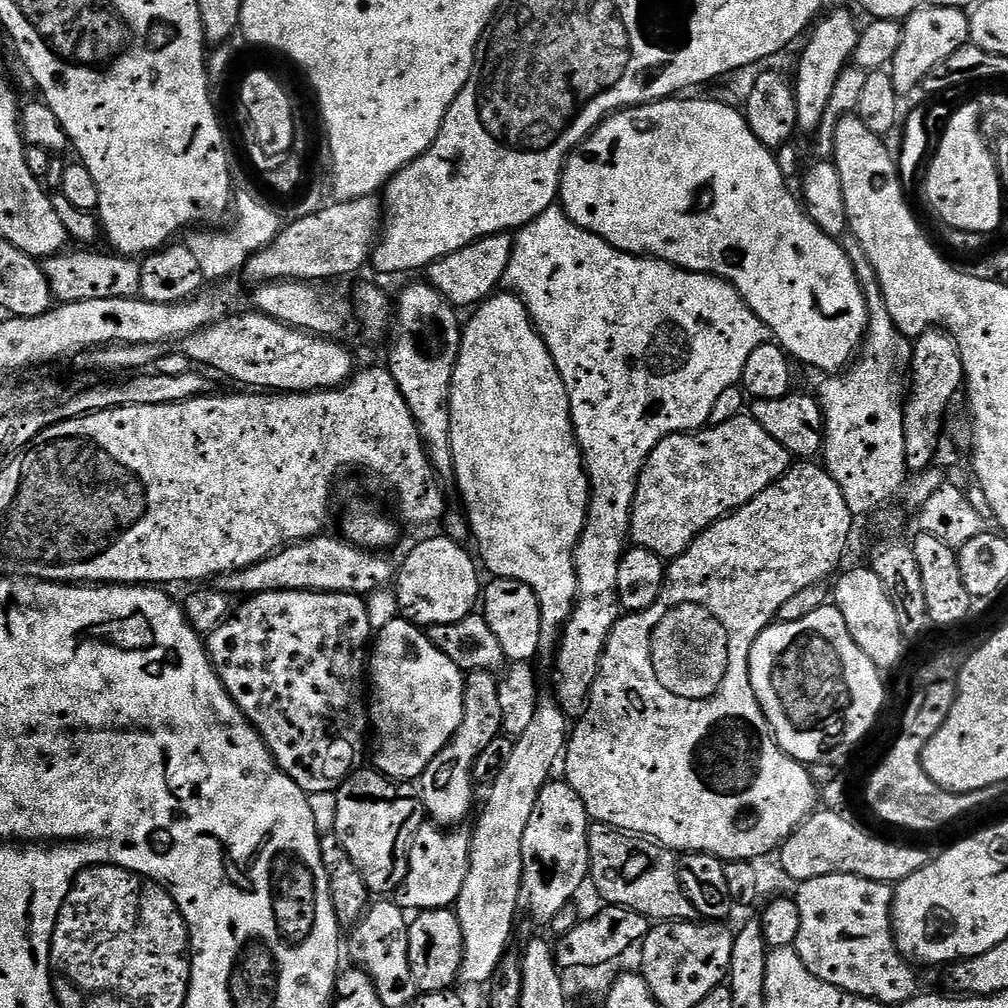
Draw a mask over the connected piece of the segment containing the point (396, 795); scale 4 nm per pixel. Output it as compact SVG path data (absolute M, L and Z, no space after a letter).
M368 768L353 772L336 789L338 818L334 835L346 846L346 854L358 866L358 874L362 874L369 893L392 894L406 878L412 839L426 820L424 802L411 783L391 780Z

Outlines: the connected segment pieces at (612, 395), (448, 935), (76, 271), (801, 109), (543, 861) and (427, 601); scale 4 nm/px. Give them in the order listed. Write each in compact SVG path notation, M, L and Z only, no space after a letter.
M559 206L547 208L545 212L538 214L538 218L534 218L515 233L510 262L504 268L502 284L505 289L511 290L520 297L530 314L532 323L536 326L536 331L540 333L540 337L544 339L554 358L554 366L558 366L558 374L566 386L568 401L572 407L572 429L576 431L576 441L580 443L580 450L584 454L584 467L588 469L590 493L588 517L584 523L580 541L576 544L576 577L580 595L576 597L576 609L572 611L572 617L564 625L564 631L560 633L559 645L554 653L554 661L556 660L555 699L569 717L576 718L583 713L588 703L588 695L592 693L592 683L596 681L596 671L600 668L604 647L622 615L620 599L616 593L618 562L626 551L626 541L630 536L628 523L632 517L632 499L636 493L636 479L640 477L640 471L644 469L645 460L656 449L658 442L662 442L668 436L678 436L681 432L694 432L703 429L708 424L710 410L714 410L714 402L717 400L718 394L722 394L722 390L737 387L741 383L746 358L750 358L750 354L754 354L754 350L758 350L758 346L769 343L770 333L762 322L762 318L758 318L754 314L754 310L750 310L750 306L746 306L742 294L738 294L736 287L723 280L721 276L713 276L711 272L691 272L685 268L675 268L673 264L668 264L664 260L633 256L630 252L618 250L613 244L606 243L602 237L578 227Z
M452 908L416 912L408 925L410 974L421 993L446 991L459 981L462 966L462 926Z
M65 250L54 256L47 257L42 264L53 297L59 303L70 301L89 301L103 298L137 297L140 293L141 263L133 257L111 254L106 256L94 250L71 252Z
M832 12L829 16L826 15L821 15L807 33L803 41L804 49L800 52L800 61L796 64L796 76L794 75L798 125L803 131L805 128L809 134L815 133L823 122L830 98L834 94L834 86L838 86L838 78L855 57L861 34L861 29L858 24L856 28L856 20L850 13Z
M553 778L538 794L538 803L534 806L534 814L530 814L530 823L526 825L526 834L522 834L522 882L520 883L521 913L529 912L536 920L541 920L544 926L551 925L552 919L562 910L562 906L573 903L579 890L590 876L588 863L588 830L590 817L582 798L563 779Z
M437 534L409 550L394 576L394 591L403 619L430 629L435 624L462 622L462 618L473 615L475 608L472 607L475 604L477 607L482 596L481 569L473 553L468 553L464 547L459 540Z

